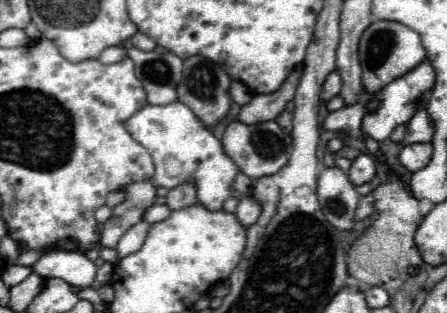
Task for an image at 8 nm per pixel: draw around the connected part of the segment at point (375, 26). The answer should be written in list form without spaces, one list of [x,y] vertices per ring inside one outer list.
[[[375,21],[371,23],[359,41],[359,61],[363,69],[363,87],[367,93],[375,93],[389,85],[393,79],[415,69],[427,57],[419,33],[397,23],[397,21]]]

